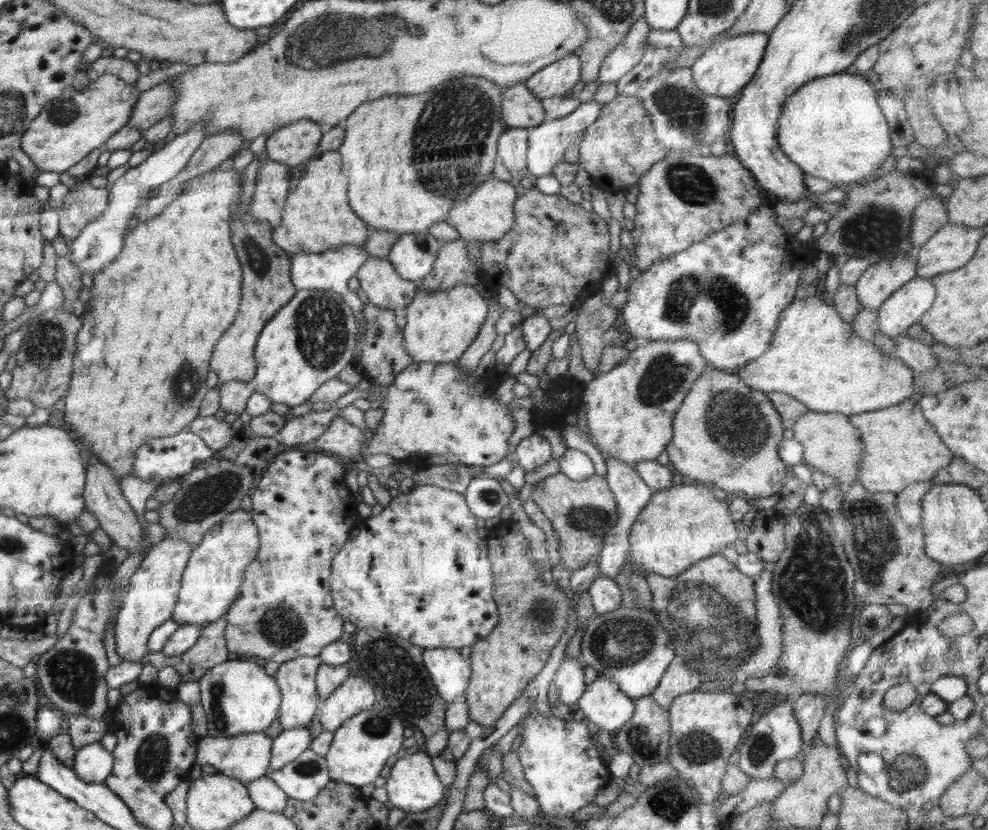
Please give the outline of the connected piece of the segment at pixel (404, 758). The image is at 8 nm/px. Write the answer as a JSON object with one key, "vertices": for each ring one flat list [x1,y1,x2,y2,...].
{"vertices":[[415,750,395,757,381,782,386,786,389,801,406,813,419,813,433,808,445,797,447,790,432,767,431,756]]}

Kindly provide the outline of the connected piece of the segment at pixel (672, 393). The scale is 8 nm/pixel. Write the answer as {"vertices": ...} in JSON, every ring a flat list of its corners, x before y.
{"vertices":[[658,340,648,342,646,346,636,348,626,362,618,364,610,372,601,374,598,378,584,386,582,397,588,405,586,422,590,438,596,449,606,457,618,458,624,464,634,466,640,462,652,461,664,452,666,445,673,437,673,420,682,405,684,398,694,386,694,382,702,375,702,370,710,364,700,355,698,344,692,340]]}

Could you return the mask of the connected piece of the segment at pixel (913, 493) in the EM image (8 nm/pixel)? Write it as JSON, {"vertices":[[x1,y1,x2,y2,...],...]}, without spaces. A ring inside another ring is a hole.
{"vertices":[[918,482,914,486,906,486,897,494,895,505,901,521,910,526,920,526,922,516,922,501,924,495,931,489,932,482]]}

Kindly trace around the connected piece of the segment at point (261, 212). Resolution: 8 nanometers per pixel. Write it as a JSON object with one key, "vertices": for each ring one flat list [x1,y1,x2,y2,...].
{"vertices":[[266,161,257,173,256,187,249,214,259,221,266,221,272,228,280,224,289,192,291,169,282,163]]}

